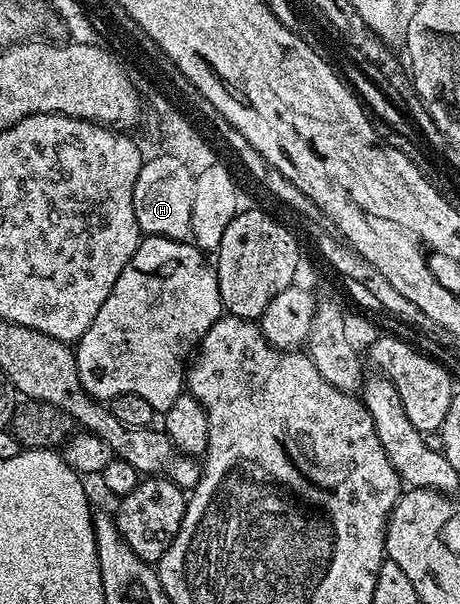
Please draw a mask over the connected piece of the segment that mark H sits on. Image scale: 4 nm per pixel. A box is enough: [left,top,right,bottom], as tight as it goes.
[132,153,194,240]

